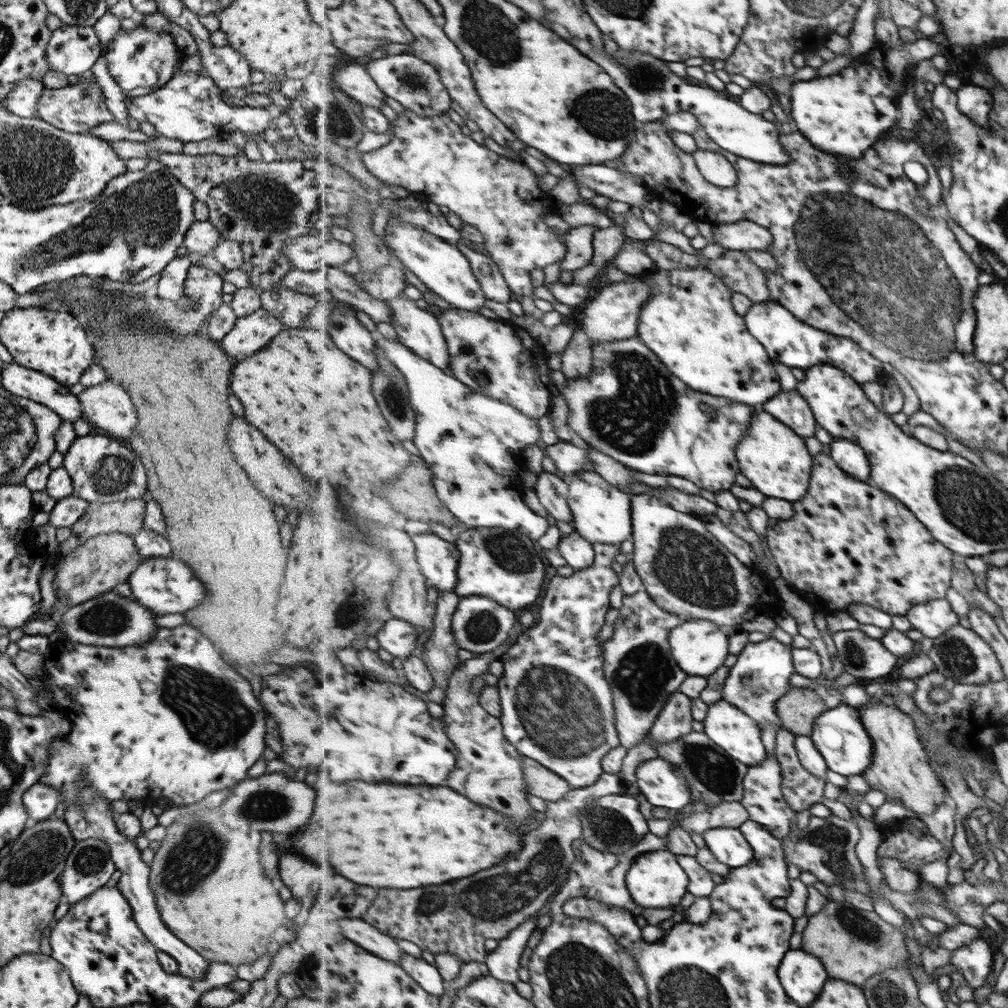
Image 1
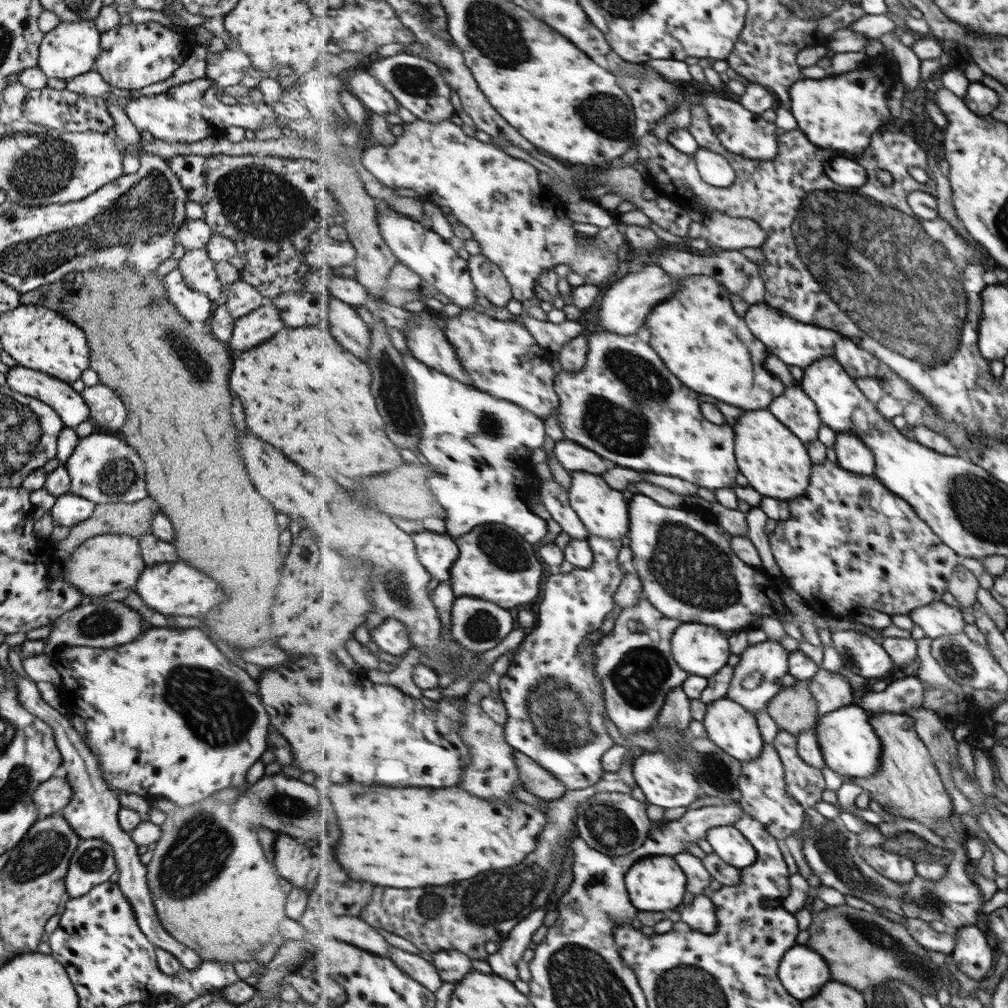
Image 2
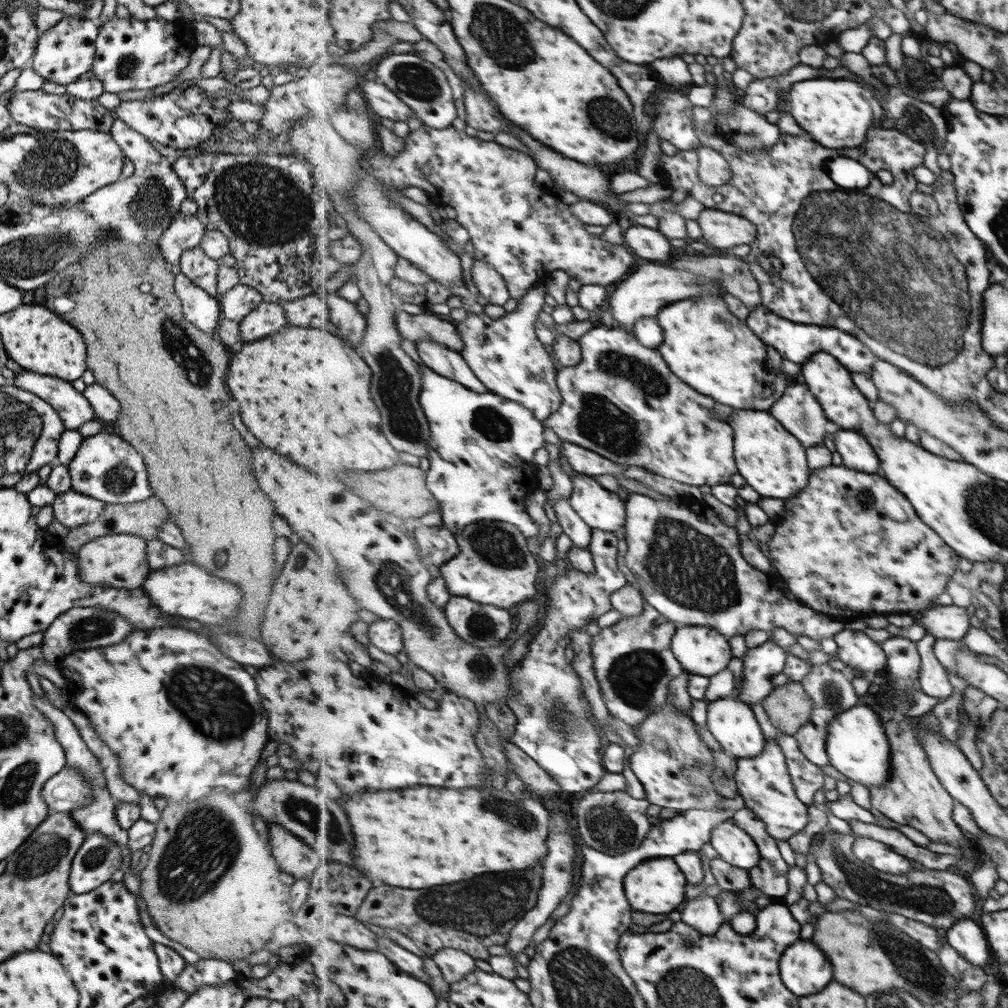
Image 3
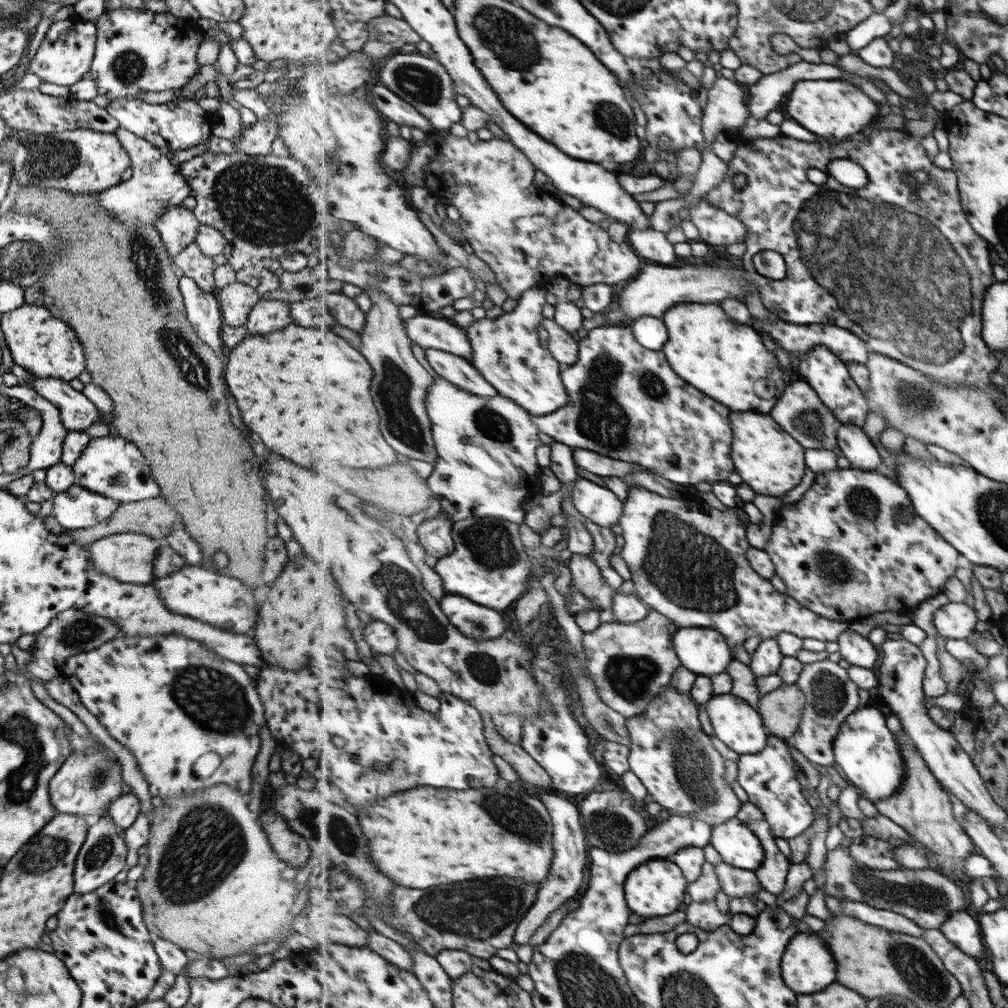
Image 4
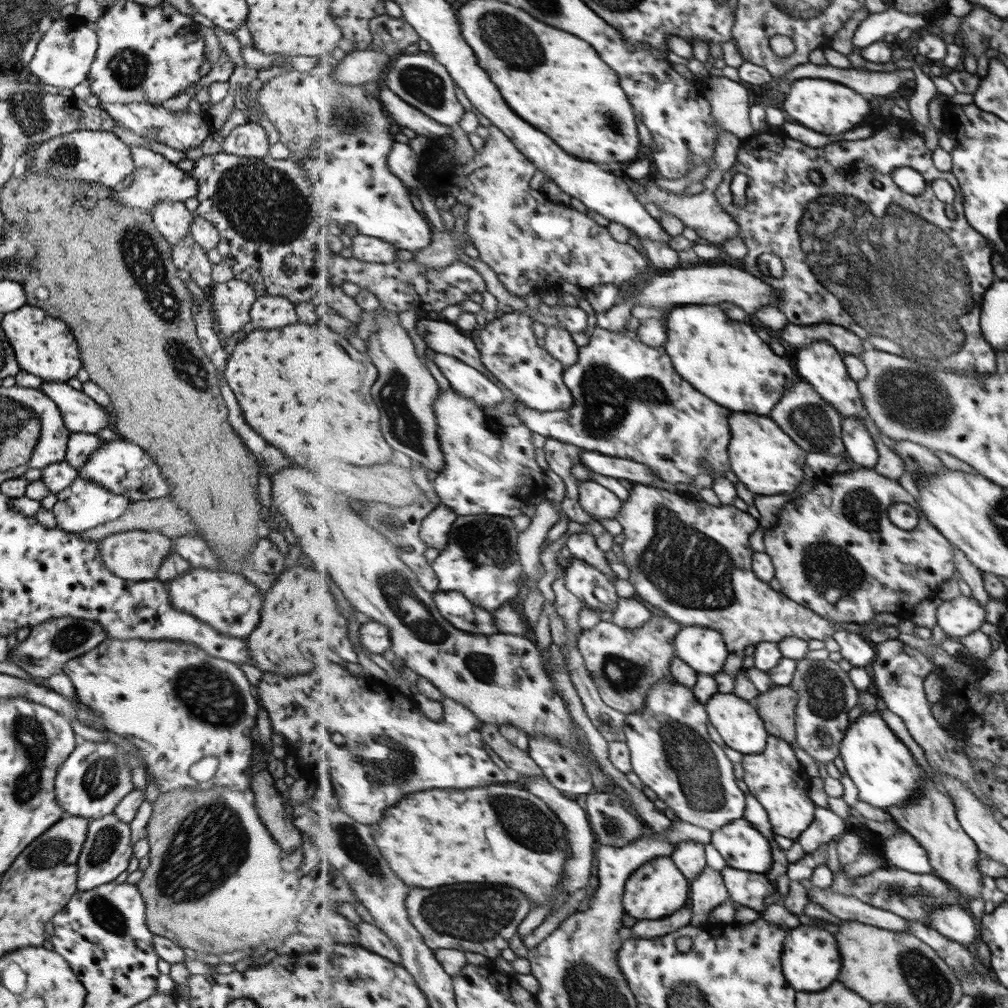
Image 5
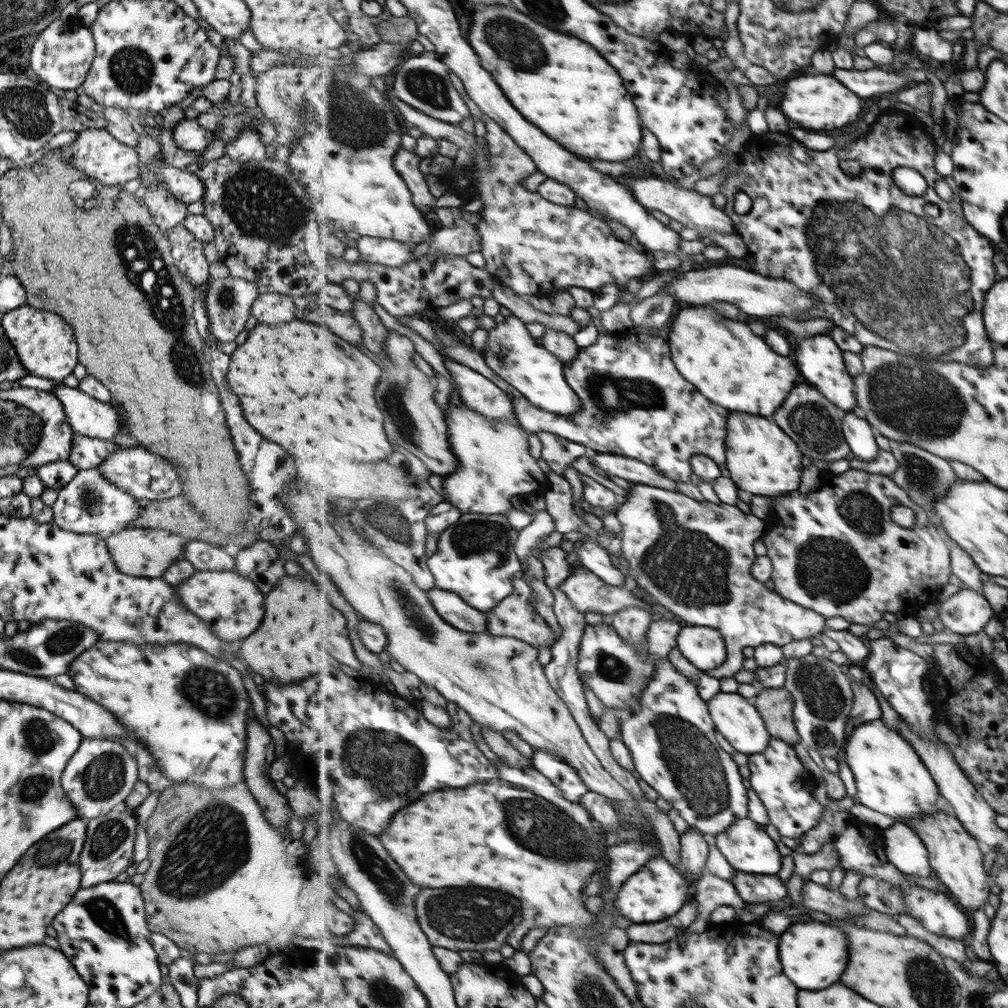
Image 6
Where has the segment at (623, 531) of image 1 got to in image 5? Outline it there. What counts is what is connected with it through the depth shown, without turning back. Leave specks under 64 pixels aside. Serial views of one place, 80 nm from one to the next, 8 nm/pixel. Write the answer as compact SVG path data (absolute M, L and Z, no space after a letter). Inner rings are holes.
M593 480L580 482L579 500L583 510L597 520L616 519L624 504L619 500L617 494L613 494L609 488L605 488Z

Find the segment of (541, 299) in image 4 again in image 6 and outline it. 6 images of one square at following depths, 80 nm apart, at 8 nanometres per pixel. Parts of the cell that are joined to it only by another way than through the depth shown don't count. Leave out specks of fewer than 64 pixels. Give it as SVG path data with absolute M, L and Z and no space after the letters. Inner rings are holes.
M513 314L495 325L488 332L487 345L482 351L487 364L537 408L561 416L578 414L583 408L583 401L566 379L565 363L549 349L536 344L527 325L528 323Z

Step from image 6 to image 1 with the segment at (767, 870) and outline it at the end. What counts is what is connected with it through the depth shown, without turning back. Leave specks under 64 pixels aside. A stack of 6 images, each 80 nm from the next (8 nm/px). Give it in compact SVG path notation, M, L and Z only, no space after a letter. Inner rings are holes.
M739 827L713 828L703 835L711 852L733 869L745 866L754 859L754 848Z

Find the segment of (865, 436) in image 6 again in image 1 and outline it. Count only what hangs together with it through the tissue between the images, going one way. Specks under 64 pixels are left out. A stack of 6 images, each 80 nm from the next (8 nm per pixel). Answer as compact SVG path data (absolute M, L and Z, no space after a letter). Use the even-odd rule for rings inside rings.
M836 439L831 442L831 450L831 456L845 472L858 480L870 482L871 461L862 446L852 440Z

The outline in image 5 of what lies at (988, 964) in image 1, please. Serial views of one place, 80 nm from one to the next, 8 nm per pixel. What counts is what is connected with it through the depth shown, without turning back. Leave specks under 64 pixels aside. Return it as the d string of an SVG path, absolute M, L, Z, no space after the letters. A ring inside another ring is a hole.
M947 905L928 912L930 926L943 936L966 947L975 945L980 938L979 921L960 905Z

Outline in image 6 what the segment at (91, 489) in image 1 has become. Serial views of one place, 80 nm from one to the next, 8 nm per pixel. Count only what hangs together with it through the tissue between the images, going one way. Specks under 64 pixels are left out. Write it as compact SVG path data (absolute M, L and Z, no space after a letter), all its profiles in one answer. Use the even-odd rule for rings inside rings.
M141 446L120 447L95 467L99 469L101 477L105 477L109 484L113 484L113 488L127 492L139 502L166 500L181 494L181 482L177 470L169 462L165 462L163 458L155 456L155 453Z

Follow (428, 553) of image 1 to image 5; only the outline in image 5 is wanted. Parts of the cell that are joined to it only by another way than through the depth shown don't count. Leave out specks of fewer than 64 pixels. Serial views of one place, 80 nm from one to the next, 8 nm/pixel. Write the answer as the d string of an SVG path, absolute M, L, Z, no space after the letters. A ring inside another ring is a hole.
M440 504L422 524L421 536L429 548L440 552L449 548L449 535L457 514Z

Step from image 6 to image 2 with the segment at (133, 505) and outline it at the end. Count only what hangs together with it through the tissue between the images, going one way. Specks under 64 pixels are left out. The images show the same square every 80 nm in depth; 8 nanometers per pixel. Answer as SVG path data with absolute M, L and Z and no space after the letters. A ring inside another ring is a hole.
M70 493L58 496L48 511L55 525L75 526L89 518L95 504Z

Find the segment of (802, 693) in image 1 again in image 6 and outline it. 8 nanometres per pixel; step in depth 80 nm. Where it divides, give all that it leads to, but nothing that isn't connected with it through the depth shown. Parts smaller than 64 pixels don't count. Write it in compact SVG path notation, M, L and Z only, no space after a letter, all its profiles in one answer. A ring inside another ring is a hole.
M785 688L763 689L752 700L774 738L789 744L802 739L794 721L794 696Z

